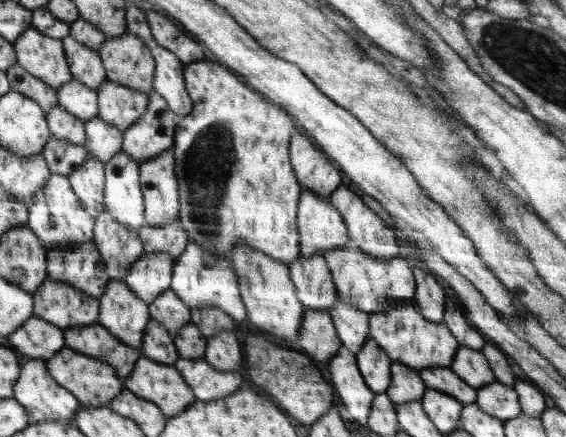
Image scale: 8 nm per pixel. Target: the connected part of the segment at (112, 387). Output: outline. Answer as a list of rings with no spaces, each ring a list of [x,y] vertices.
[[[71,348],[61,349],[47,361],[49,373],[72,394],[76,394],[81,405],[101,408],[109,405],[124,389],[116,369],[100,359],[79,353]]]

